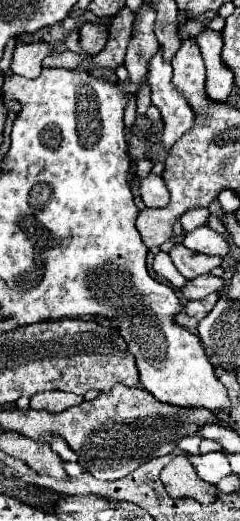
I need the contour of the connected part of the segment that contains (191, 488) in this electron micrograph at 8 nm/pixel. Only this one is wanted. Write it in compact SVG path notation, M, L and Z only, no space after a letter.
M185 454L175 456L161 470L161 482L171 498L195 498L201 504L211 504L217 498L217 488L197 476Z

